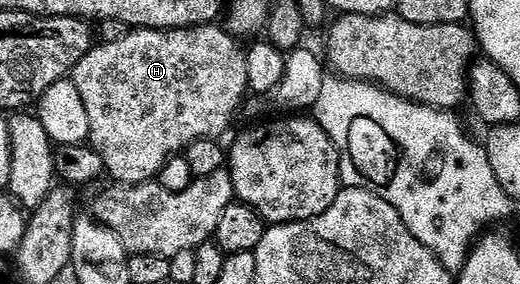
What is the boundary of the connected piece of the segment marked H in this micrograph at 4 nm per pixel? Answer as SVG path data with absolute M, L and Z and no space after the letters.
M200 24L194 28L181 30L147 30L138 28L129 31L119 42L98 43L86 56L83 62L79 62L73 68L71 79L75 90L83 94L83 106L87 106L87 118L89 119L88 143L97 149L103 158L105 171L118 184L126 186L131 184L148 184L156 181L161 175L163 166L171 157L184 153L189 145L197 140L211 140L224 137L224 132L233 124L237 111L241 108L241 99L249 92L249 79L247 78L246 49L240 48L238 37L232 36L224 27L217 24Z

